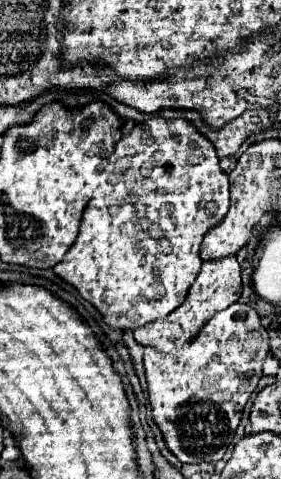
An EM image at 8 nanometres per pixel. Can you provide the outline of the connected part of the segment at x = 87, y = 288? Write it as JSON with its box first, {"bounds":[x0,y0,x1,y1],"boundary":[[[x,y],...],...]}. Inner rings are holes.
{"bounds":[54,117,230,333],"boundary":[[[152,117],[136,125],[130,135],[116,143],[108,162],[114,179],[102,185],[86,205],[80,233],[64,259],[54,267],[54,273],[76,287],[112,329],[124,333],[146,323],[164,321],[180,307],[200,271],[200,243],[206,231],[216,227],[228,213],[230,183],[228,175],[218,165],[220,159],[212,143],[186,119],[166,121],[162,117]]]}

